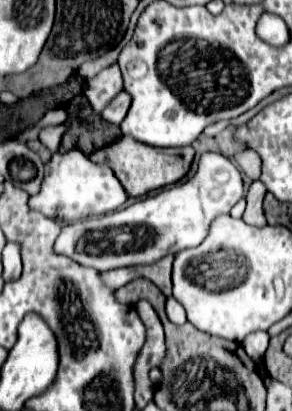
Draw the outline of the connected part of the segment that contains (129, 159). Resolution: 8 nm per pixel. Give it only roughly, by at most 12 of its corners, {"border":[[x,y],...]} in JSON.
{"border":[[124,135],[92,153],[128,197],[180,181],[192,147],[156,149]]}

